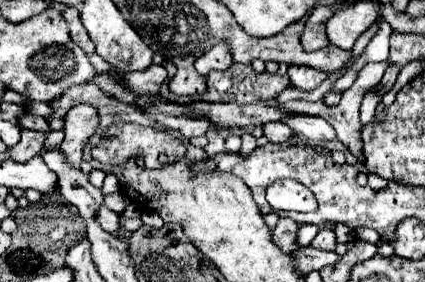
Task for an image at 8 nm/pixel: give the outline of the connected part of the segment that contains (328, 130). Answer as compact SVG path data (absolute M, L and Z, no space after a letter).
M290 115L282 117L282 123L288 125L296 135L304 135L314 141L332 141L336 137L332 125L322 121L322 117L306 117L306 115Z

